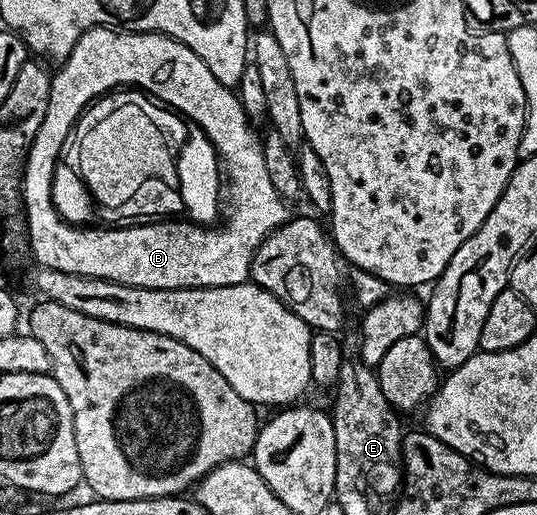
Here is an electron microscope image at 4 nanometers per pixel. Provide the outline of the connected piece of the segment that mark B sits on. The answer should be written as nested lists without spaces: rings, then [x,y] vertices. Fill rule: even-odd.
[[[93,27],[90,31],[85,31],[83,37],[79,37],[79,41],[75,45],[75,49],[60,64],[61,72],[53,75],[53,84],[51,85],[51,97],[49,98],[49,108],[47,113],[43,113],[43,125],[39,125],[39,133],[35,133],[35,137],[29,146],[29,156],[25,159],[25,173],[21,180],[21,198],[23,200],[23,222],[27,232],[27,247],[38,260],[40,266],[50,267],[51,269],[59,269],[63,273],[75,273],[76,275],[86,275],[87,277],[99,277],[100,279],[110,279],[116,283],[126,283],[132,287],[146,287],[147,289],[183,289],[184,287],[222,287],[223,285],[239,285],[246,282],[250,278],[249,270],[251,269],[251,261],[253,254],[259,249],[259,245],[266,237],[277,227],[282,227],[288,223],[291,218],[289,212],[290,204],[282,199],[279,193],[275,193],[274,187],[271,185],[271,176],[267,173],[267,165],[263,165],[263,149],[261,148],[261,139],[256,135],[249,126],[251,120],[245,114],[243,105],[241,104],[238,92],[236,90],[223,86],[219,81],[215,81],[215,73],[211,73],[211,69],[202,59],[195,53],[191,53],[191,49],[187,49],[187,45],[183,45],[178,39],[170,39],[168,35],[158,35],[156,33],[134,33],[128,29],[114,29],[112,27]],[[122,85],[128,85],[133,89],[140,89],[148,93],[152,98],[161,100],[162,103],[173,108],[174,111],[181,112],[187,119],[194,121],[205,121],[201,119],[209,119],[208,126],[211,128],[211,138],[213,146],[217,148],[218,156],[222,160],[233,159],[233,227],[225,227],[222,231],[212,231],[214,228],[209,225],[198,225],[192,221],[145,221],[140,225],[117,225],[112,229],[78,229],[74,224],[66,223],[62,219],[61,214],[55,209],[53,204],[53,178],[55,177],[55,169],[57,162],[61,156],[61,150],[65,148],[69,141],[70,134],[81,117],[82,111],[86,110],[98,97],[120,88]]]

